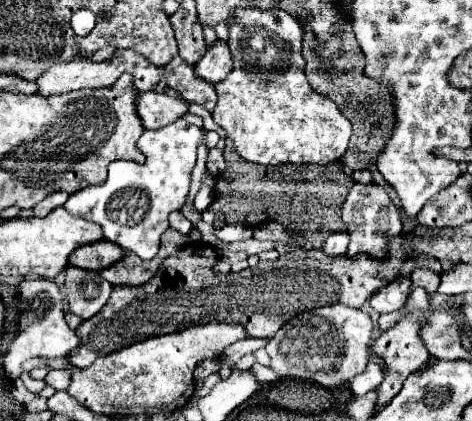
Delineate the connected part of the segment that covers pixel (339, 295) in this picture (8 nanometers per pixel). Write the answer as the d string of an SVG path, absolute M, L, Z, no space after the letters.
M188 243L176 255L170 255L168 259L164 259L164 263L160 265L160 271L148 283L140 287L114 287L108 303L100 309L100 313L96 313L92 319L84 321L76 329L76 333L80 333L80 347L68 355L68 361L74 367L88 367L94 363L94 359L106 353L114 353L122 347L134 345L138 341L144 341L156 335L168 335L168 333L176 333L188 327L206 325L216 319L228 321L228 323L234 323L234 321L240 323L242 327L246 327L244 331L248 333L248 337L272 339L286 321L290 321L294 315L302 311L322 307L322 305L334 305L334 303L360 309L374 291L394 281L400 275L402 265L414 255L414 253L408 253L408 249L404 249L402 257L388 255L384 259L372 259L366 253L358 253L354 257L348 257L348 255L330 257L330 255L324 255L324 249L302 249L298 243L292 243L290 247L292 249L288 253L280 255L274 261L260 261L256 267L248 267L240 273L218 273L212 269L212 265L216 265L216 261L220 259L216 249L204 243Z

